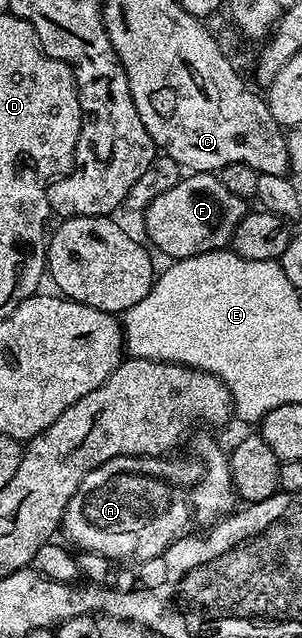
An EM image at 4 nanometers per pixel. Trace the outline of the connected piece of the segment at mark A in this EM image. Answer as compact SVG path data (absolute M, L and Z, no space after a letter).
M165 455L116 457L92 469L79 483L75 495L71 495L61 516L59 529L62 534L65 532L64 540L70 546L78 545L78 550L98 553L113 563L124 557L137 556L138 562L160 557L168 545L186 532L185 524L189 517L191 521L191 501L187 494L200 481L203 472L198 462L197 466L193 461L168 461L169 459Z

